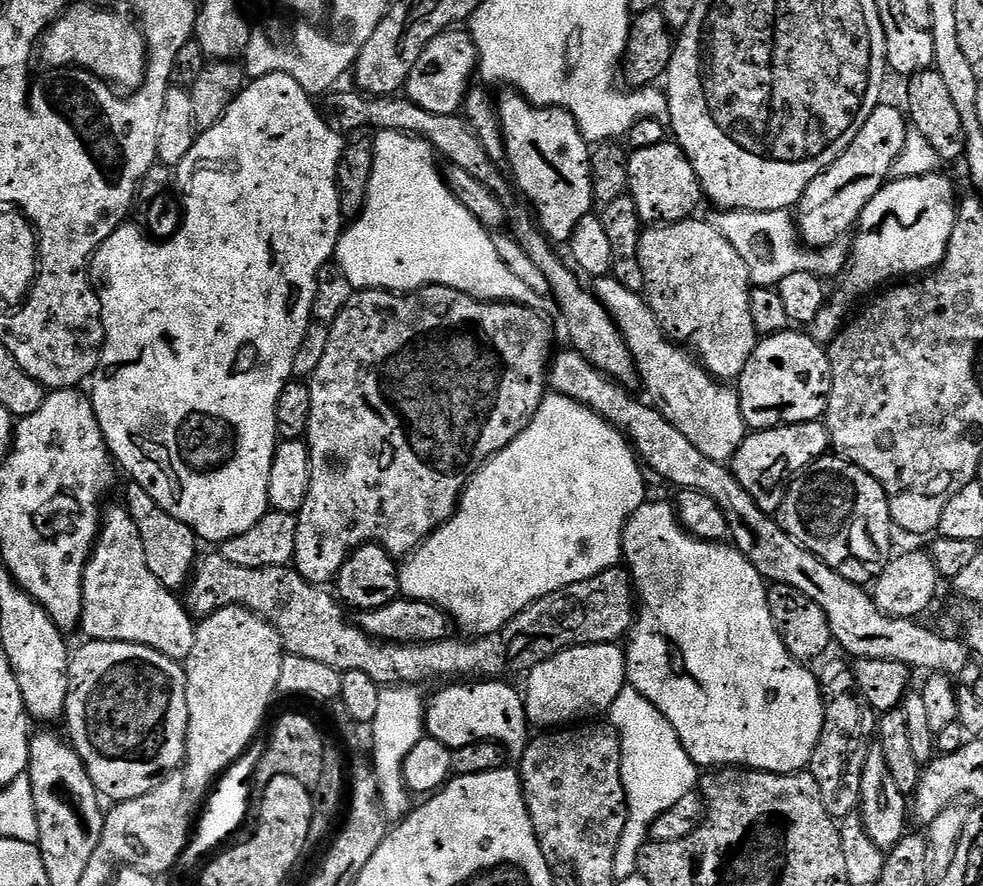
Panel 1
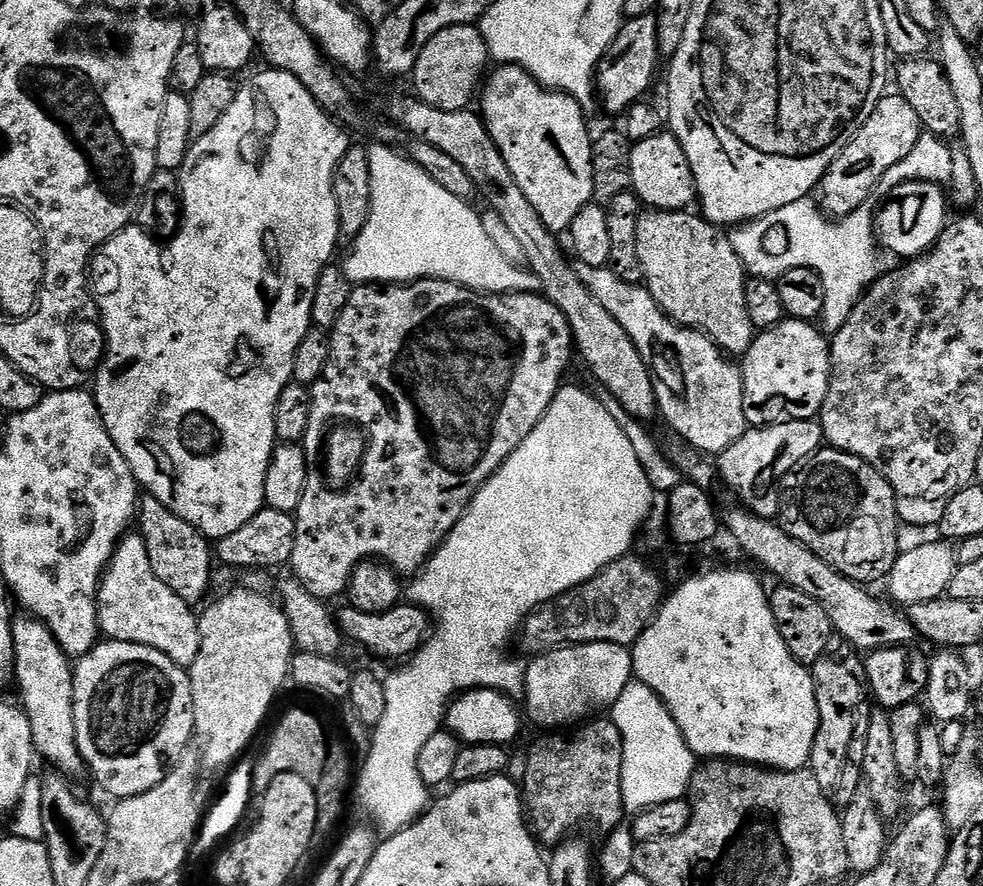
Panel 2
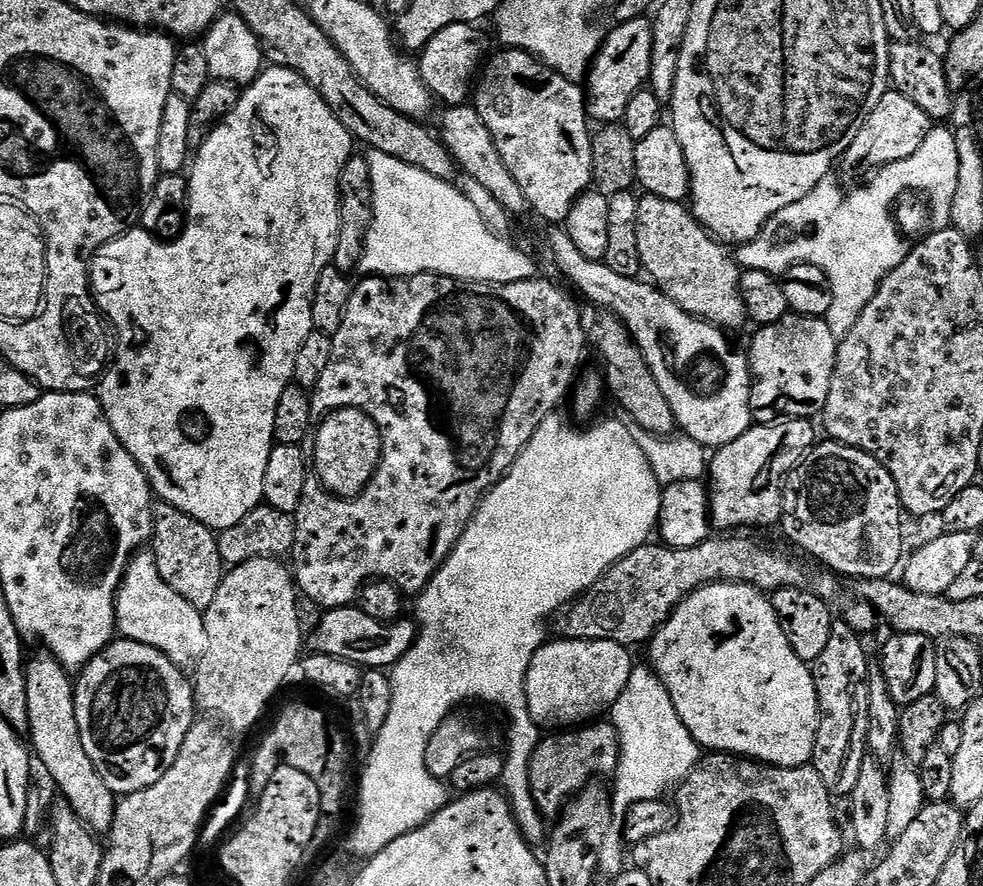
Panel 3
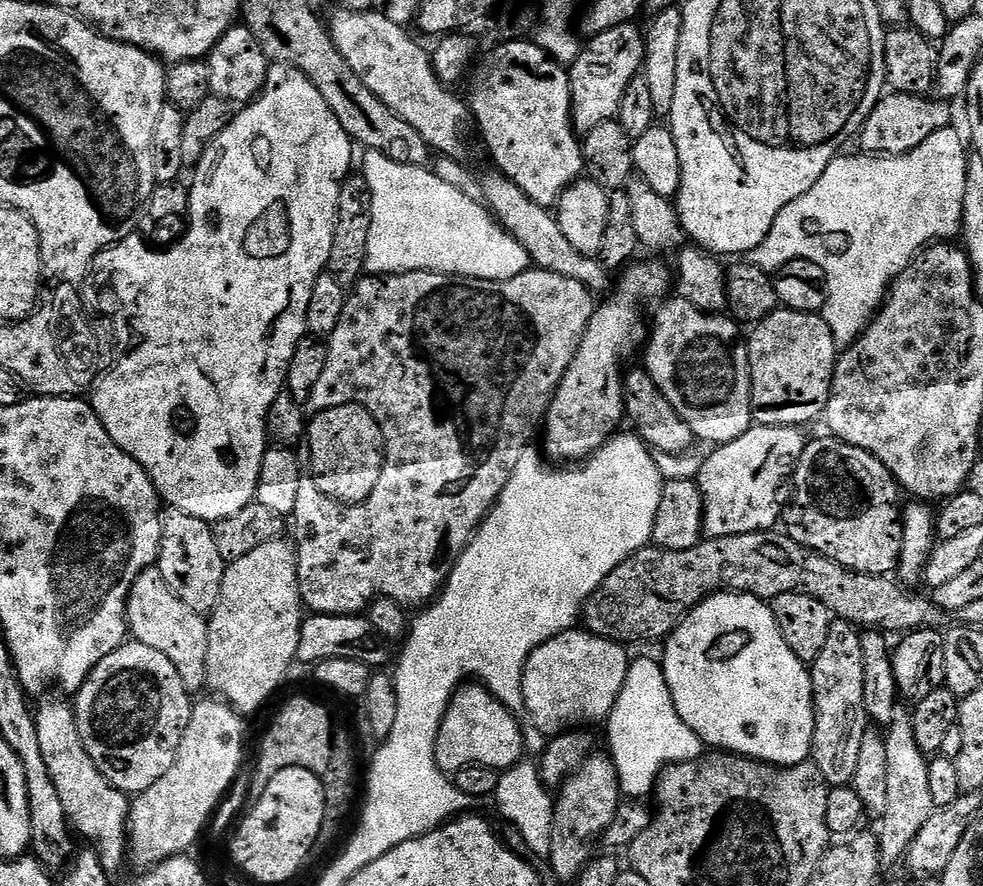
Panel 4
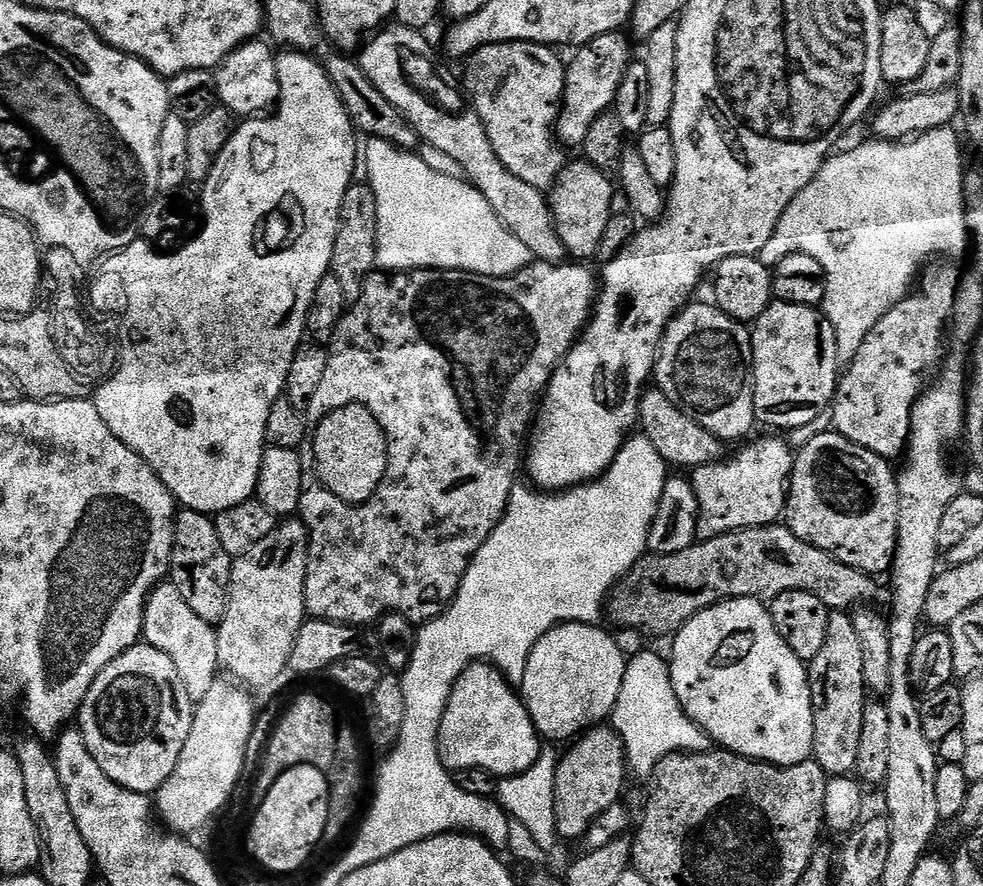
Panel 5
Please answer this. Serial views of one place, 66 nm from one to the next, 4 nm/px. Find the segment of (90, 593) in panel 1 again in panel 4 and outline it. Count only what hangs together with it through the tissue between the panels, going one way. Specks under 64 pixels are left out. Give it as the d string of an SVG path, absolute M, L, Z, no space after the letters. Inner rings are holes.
M153 566L139 576L134 582L132 592L128 596L128 627L130 636L137 644L150 646L150 650L158 650L158 654L166 654L170 662L178 670L182 682L189 693L196 694L205 687L206 652L208 650L208 622L201 613L190 610L186 602L182 602L166 586L159 567Z

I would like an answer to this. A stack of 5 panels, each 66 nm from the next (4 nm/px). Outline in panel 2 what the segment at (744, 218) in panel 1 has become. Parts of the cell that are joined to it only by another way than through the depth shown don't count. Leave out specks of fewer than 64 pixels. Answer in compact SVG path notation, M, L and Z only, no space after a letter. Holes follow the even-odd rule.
M805 198L782 206L770 214L733 227L730 239L734 254L753 277L775 281L795 268L812 268L822 278L826 290L822 324L834 334L850 318L866 289L885 271L880 261L881 245L874 227L874 212L865 206L848 216L829 219L815 199Z

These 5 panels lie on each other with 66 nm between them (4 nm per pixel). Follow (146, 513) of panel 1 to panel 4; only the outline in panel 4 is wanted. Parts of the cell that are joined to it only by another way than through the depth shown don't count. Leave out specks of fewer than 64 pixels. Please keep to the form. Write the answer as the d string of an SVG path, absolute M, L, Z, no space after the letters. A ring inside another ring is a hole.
M168 508L163 518L164 533L158 567L166 586L178 599L186 602L190 610L201 614L212 613L222 594L222 578L226 567L226 561L218 550L218 542L214 540L213 525L177 508Z

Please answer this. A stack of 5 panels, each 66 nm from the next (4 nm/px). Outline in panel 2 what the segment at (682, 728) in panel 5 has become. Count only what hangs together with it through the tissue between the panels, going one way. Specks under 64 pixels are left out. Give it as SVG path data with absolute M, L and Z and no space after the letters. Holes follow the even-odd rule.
M633 679L626 690L618 694L618 702L610 709L610 719L618 726L624 743L622 798L625 813L645 812L647 808L653 808L662 802L685 799L692 775L696 773L698 760L684 741L682 730L678 730L678 722L674 722L662 698L658 698L658 694L650 690L650 686Z

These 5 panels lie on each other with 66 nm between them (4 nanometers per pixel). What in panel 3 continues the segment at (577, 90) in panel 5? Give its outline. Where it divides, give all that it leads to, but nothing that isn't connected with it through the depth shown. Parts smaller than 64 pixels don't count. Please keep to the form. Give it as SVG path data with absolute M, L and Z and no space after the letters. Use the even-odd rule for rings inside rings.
M634 18L625 24L616 24L613 29L600 43L583 85L588 115L595 123L597 120L600 126L623 121L626 106L630 106L630 98L634 98L634 94L638 94L648 84L650 54L654 50L651 19Z

